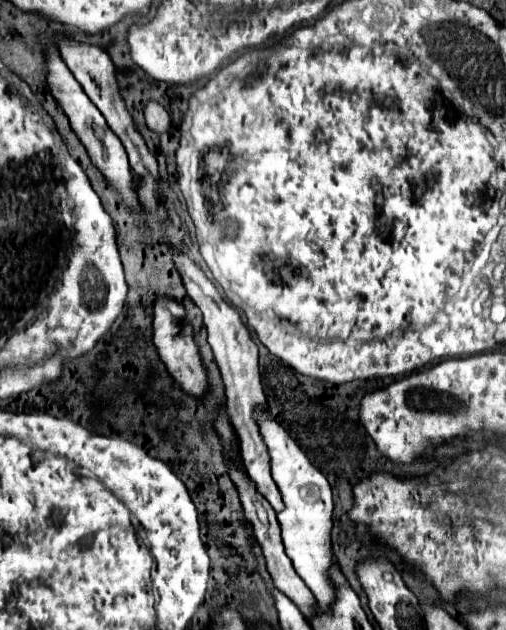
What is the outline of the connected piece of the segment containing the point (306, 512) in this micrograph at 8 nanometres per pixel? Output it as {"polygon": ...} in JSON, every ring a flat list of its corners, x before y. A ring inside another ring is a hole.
{"polygon":[[255,408,253,418,257,422,259,434,263,436,265,448,271,458,273,480,285,502,283,512,277,514,277,520,281,524,285,552,291,558,295,572,303,578,303,582,315,594,317,602,323,608,327,608,327,604,331,604,331,598,333,598,333,586,327,580,327,570,331,568,331,562,333,562,331,560,333,556,331,552,331,512,333,512,331,486,327,478,301,452,301,448,289,438,283,426,277,424,277,420,269,414,269,410]]}

